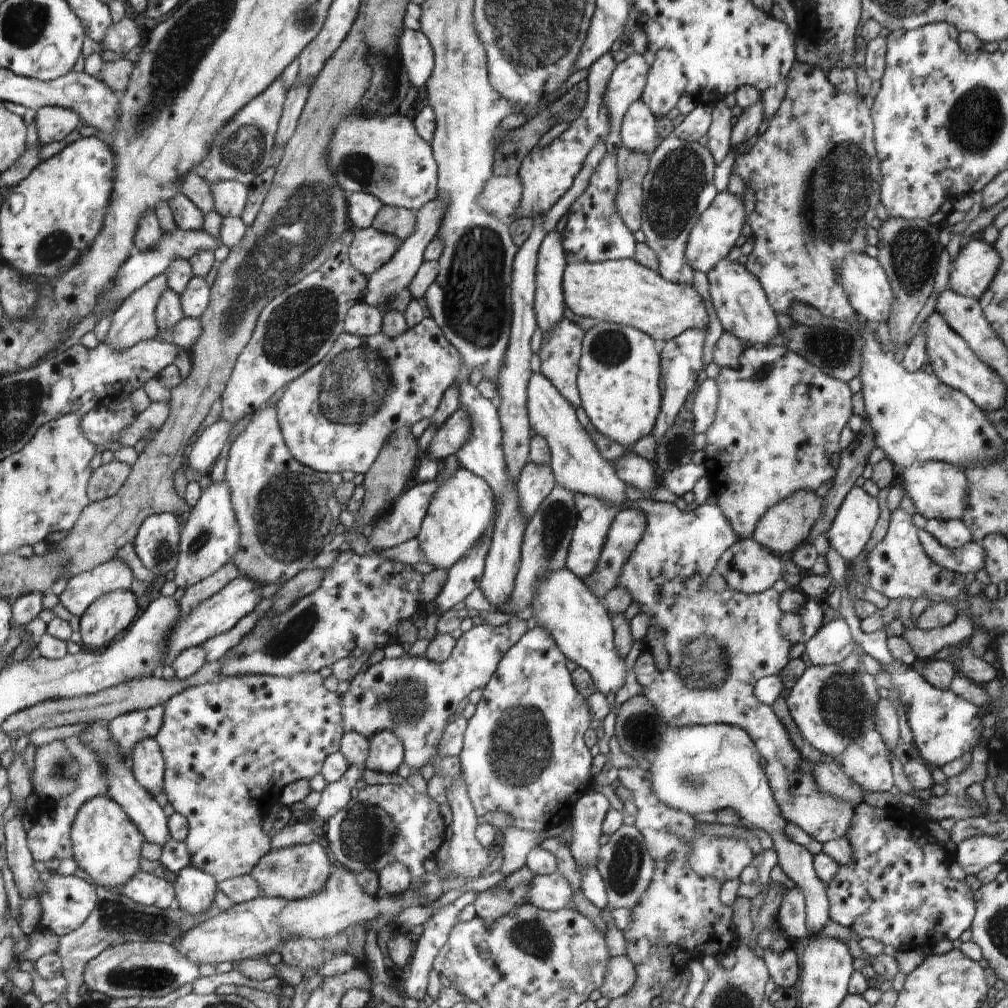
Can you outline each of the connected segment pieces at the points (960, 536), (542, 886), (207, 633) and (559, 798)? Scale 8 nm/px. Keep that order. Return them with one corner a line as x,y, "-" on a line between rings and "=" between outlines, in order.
960,519
927,520
924,530
927,530
938,542
946,548
962,548
962,545
972,541
972,534
966,524
=
557,870
549,875
532,878
528,903
544,910
554,911
567,908
572,902
572,886
=
239,574
222,592
212,596
211,599
204,600
202,606
196,608
194,612
188,616
184,613
180,618
180,623
176,626
175,632
171,632
170,650
168,656
164,660
166,666
172,666
174,660
178,660
184,652
188,652
190,648
196,646
204,646
212,638
226,634
236,628
236,624
244,617
251,614
256,605
261,601
260,584
248,576
=
536,626
532,630
527,630
527,634
520,638
519,642
513,644
507,654
499,660
499,666
490,682
483,688
482,698
476,704
473,716
467,721
467,728
463,732
463,748
459,754
459,761
462,765
462,778
466,782
468,796
471,797
472,804
475,805
477,817
502,812
512,816
513,827
533,832
540,832
554,828
564,823
574,814
576,800
580,796
586,795
590,784
592,784
592,756
590,750
584,744
584,732
590,726
590,708
586,706
586,699
574,685
574,680
570,680
570,672
566,668
567,656
564,656
562,649
556,644
555,637
546,632
542,626

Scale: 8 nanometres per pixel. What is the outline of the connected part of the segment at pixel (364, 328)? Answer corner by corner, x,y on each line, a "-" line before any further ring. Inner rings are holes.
355,304
347,312
346,332
348,334
365,337
378,335
382,332
383,310
370,304

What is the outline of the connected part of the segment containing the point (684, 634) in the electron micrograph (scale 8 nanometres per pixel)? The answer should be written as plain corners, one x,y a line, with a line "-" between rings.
636,499
632,508
645,513
647,530
634,554
624,564
618,578
618,588
626,588
630,592
632,600
640,605
640,612
650,617
649,626
663,631
664,646
669,655
668,668
658,670
649,648
640,654
633,670
642,687
641,695
647,696
655,705
658,716
674,728
718,723
744,729
766,760
771,790
787,822
799,826
808,836
821,843
845,837
854,820
855,805
824,792
818,783
814,784
808,761
792,744
784,725
772,712
772,707
764,706
754,692
755,684
760,679
779,675
791,660
791,641
780,630
784,613
779,605
782,597
774,588
758,594
748,594
729,587
721,592
710,592
704,588
704,580
712,574
716,562
739,539
731,521
716,503
704,503
692,511
680,511
674,503

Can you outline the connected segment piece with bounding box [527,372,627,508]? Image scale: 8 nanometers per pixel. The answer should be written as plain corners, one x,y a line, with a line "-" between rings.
532,372
527,395
527,408
530,411
531,428
549,444
551,452
550,466
554,469
555,483
558,486
562,486
562,488
566,488
566,490
570,490
574,495
580,493
588,494
588,496
598,496
602,500
608,500
610,504
616,504
616,506
623,504
623,508
625,508
627,484
624,484
623,479
616,472
615,465
603,456
599,448
596,448
595,441
592,440
590,433
583,427
583,424
580,424
578,411
570,401
563,396
563,393
543,373

